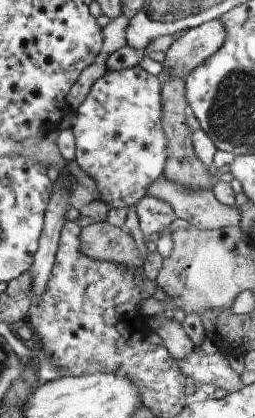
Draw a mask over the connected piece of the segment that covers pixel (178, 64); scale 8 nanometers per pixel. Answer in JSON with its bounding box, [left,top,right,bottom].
[160,18,226,78]

